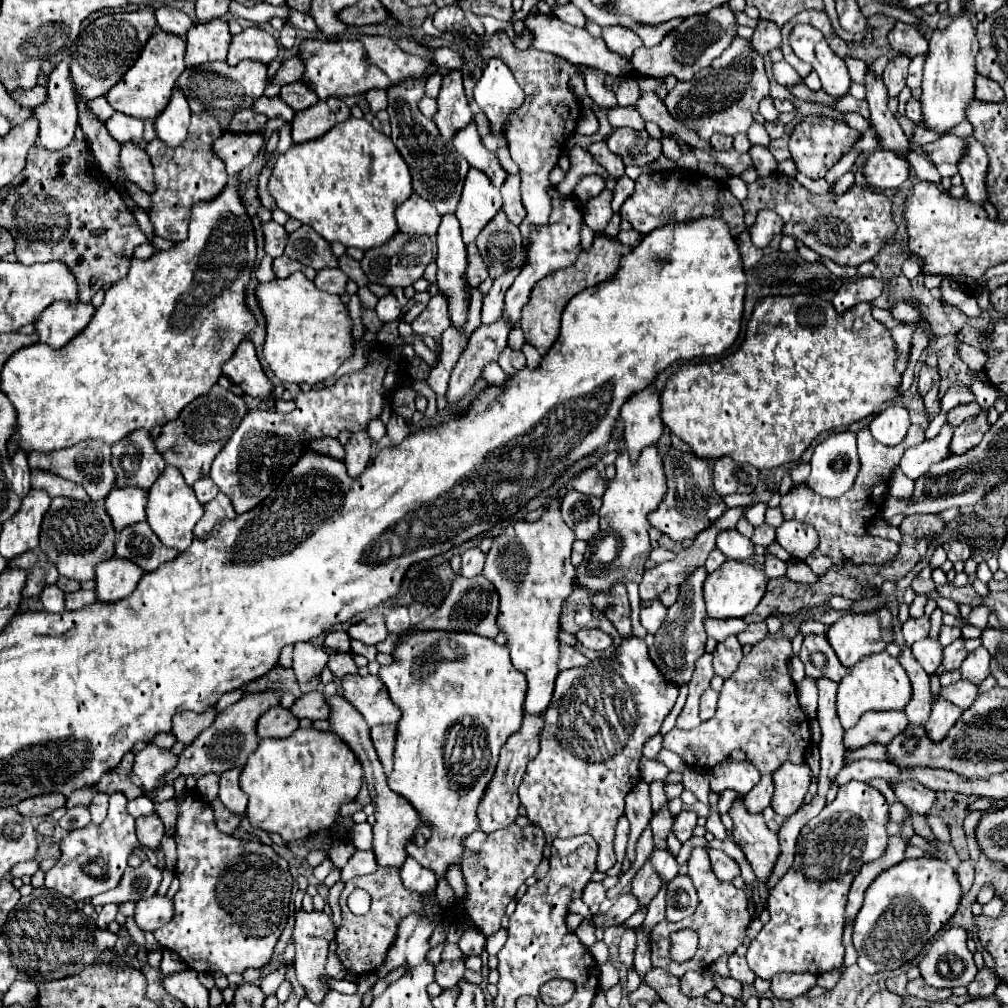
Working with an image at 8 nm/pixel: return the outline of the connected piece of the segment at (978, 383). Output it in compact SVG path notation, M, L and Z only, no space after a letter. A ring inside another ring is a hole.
M979 376L972 377L971 386L972 389L978 389L978 393L974 392L974 402L977 402L983 410L988 411L999 396L998 390L993 386L985 386Z

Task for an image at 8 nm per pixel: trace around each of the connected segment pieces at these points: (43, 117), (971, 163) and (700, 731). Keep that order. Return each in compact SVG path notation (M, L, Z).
M60 62L48 80L48 100L34 108L40 122L40 144L46 150L64 150L78 126L76 92L66 62Z
M966 136L966 142L970 142L970 150L966 150L966 158L962 158L962 162L958 162L958 174L964 180L968 200L982 204L988 200L986 190L984 190L988 156L986 156L984 146L978 144L972 136Z
M794 614L776 634L768 634L762 642L754 644L738 670L724 682L714 718L694 730L670 730L662 746L698 770L712 770L734 750L742 750L760 774L772 774L784 762L804 764L806 750L812 744L812 730L804 712L800 722L800 704L796 684L788 672L788 660L792 658L792 636L798 634L800 624L806 620L810 620L810 614Z

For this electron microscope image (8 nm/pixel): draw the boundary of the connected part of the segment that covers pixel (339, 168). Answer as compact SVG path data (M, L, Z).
M354 116L328 130L322 138L296 144L286 154L282 154L272 168L268 190L276 198L278 208L284 210L290 218L312 226L328 242L340 242L346 248L352 246L364 252L374 246L382 246L382 242L388 242L388 238L398 232L394 212L412 194L410 170L406 162L402 162L402 156L398 154L392 140L386 134L374 130L372 124L364 118L358 120Z

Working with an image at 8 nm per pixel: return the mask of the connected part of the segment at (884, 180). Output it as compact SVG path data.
M876 150L866 158L862 174L876 190L898 188L908 178L908 162L890 150Z

